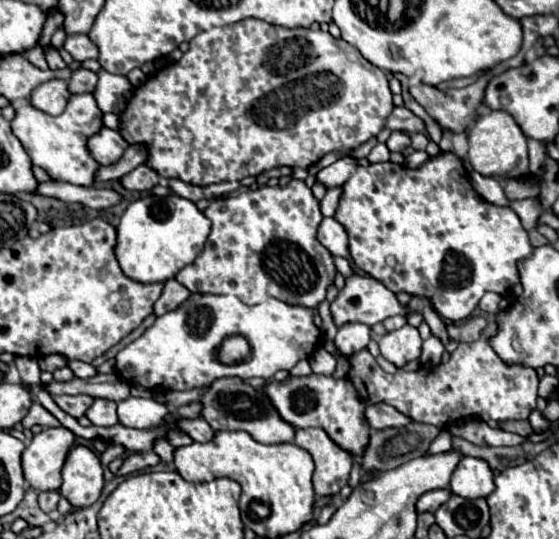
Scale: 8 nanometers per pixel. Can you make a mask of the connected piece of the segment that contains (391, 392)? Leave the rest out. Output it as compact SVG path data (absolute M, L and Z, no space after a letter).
M494 320L482 330L480 338L470 344L460 344L448 362L434 368L418 368L414 372L396 370L394 374L384 372L368 348L350 356L348 380L354 384L366 404L390 404L398 412L408 414L416 422L434 424L440 428L466 416L478 416L488 420L526 420L536 408L538 398L538 374L534 368L524 364L506 364L490 346L490 338L496 336L498 324Z

